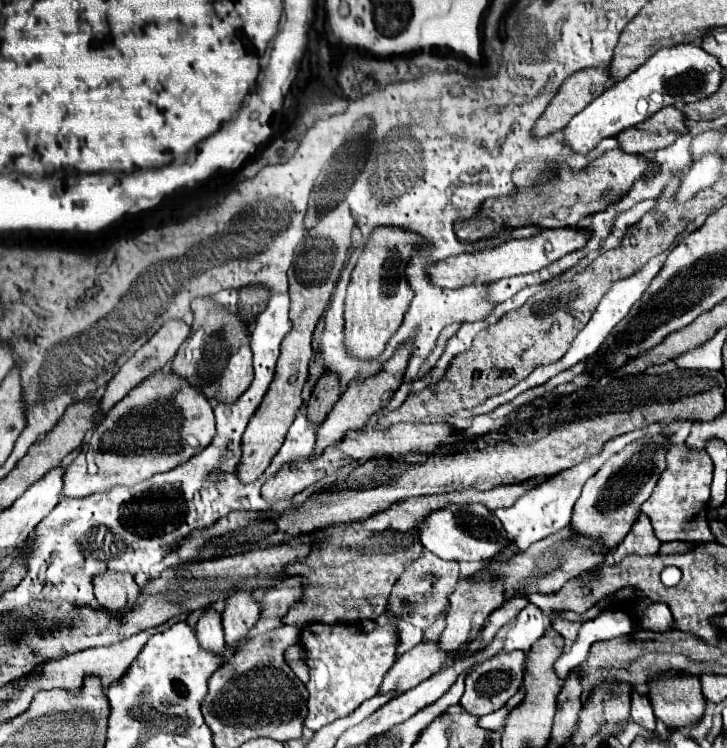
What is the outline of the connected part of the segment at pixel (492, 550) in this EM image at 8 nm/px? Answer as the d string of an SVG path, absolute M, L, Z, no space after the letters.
M448 505L444 509L430 511L418 525L420 543L434 555L448 561L486 561L500 553L508 545L508 535L500 523L484 505Z

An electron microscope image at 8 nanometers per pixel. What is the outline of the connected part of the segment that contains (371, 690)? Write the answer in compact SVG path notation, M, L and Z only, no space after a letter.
M384 611L374 623L376 627L368 633L346 623L310 623L302 629L298 643L304 649L304 661L308 665L308 713L302 721L304 727L320 729L352 713L360 703L378 693L384 675L396 663L400 617L392 611Z

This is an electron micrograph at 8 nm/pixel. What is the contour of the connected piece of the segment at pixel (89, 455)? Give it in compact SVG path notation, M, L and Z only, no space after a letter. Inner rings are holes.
M164 367L150 377L146 377L140 385L136 385L124 399L120 399L98 423L98 427L92 429L88 441L80 447L80 453L66 465L64 471L64 489L62 495L66 497L86 497L92 493L108 491L114 485L126 485L132 487L154 473L164 473L180 463L188 461L192 455L202 451L214 437L216 425L214 425L214 411L208 399L192 387L186 379L176 375L170 367Z

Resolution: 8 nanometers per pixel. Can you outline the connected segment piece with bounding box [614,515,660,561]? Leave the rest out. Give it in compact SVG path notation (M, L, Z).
M640 515L640 519L634 523L632 531L624 537L624 541L614 551L614 561L624 559L626 555L654 555L660 549L660 541L656 539L650 519L646 515Z

